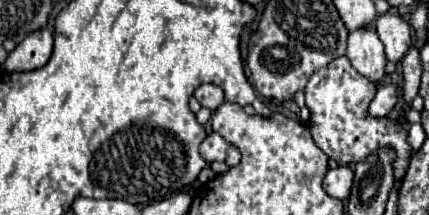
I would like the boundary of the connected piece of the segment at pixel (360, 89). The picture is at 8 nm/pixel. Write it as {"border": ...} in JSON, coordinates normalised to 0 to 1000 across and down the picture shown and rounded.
{"border":[[[809,265],[776,274],[762,312],[730,340],[711,405],[716,498],[725,516],[725,553],[716,591],[739,684],[767,740],[786,749],[786,767],[795,777],[809,777],[818,758],[841,758],[869,702],[897,684],[916,693],[921,842],[935,842],[944,823],[944,795],[953,786],[953,740],[963,730],[963,693],[949,665],[949,572],[930,553],[860,535],[860,479],[869,470],[874,433],[879,433],[879,395],[865,367],[851,367],[837,330],[828,330]]]}

